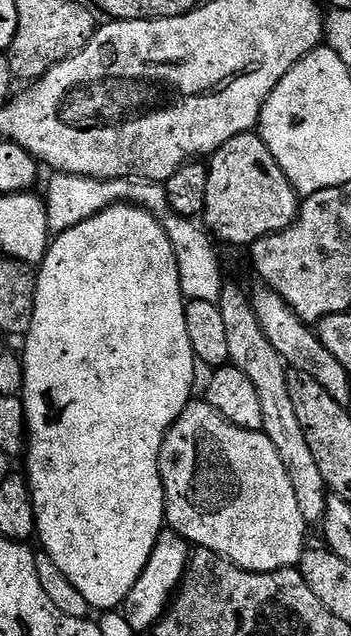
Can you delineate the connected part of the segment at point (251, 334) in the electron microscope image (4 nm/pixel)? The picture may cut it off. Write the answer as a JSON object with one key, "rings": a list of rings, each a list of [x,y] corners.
{"rings":[[[224,285],[218,303],[225,323],[230,365],[245,372],[245,376],[253,380],[253,388],[257,388],[257,400],[261,400],[262,432],[269,436],[269,440],[273,440],[273,448],[277,448],[277,456],[281,456],[285,472],[289,472],[289,484],[293,484],[293,493],[297,495],[297,508],[301,508],[301,516],[308,524],[322,523],[329,491],[327,482],[321,476],[321,468],[317,468],[317,459],[305,441],[305,432],[301,429],[297,411],[293,409],[293,400],[289,397],[289,367],[277,348],[269,344],[269,336],[265,336],[257,320],[257,312],[253,312],[253,304],[246,289],[243,291],[239,286]]]}

